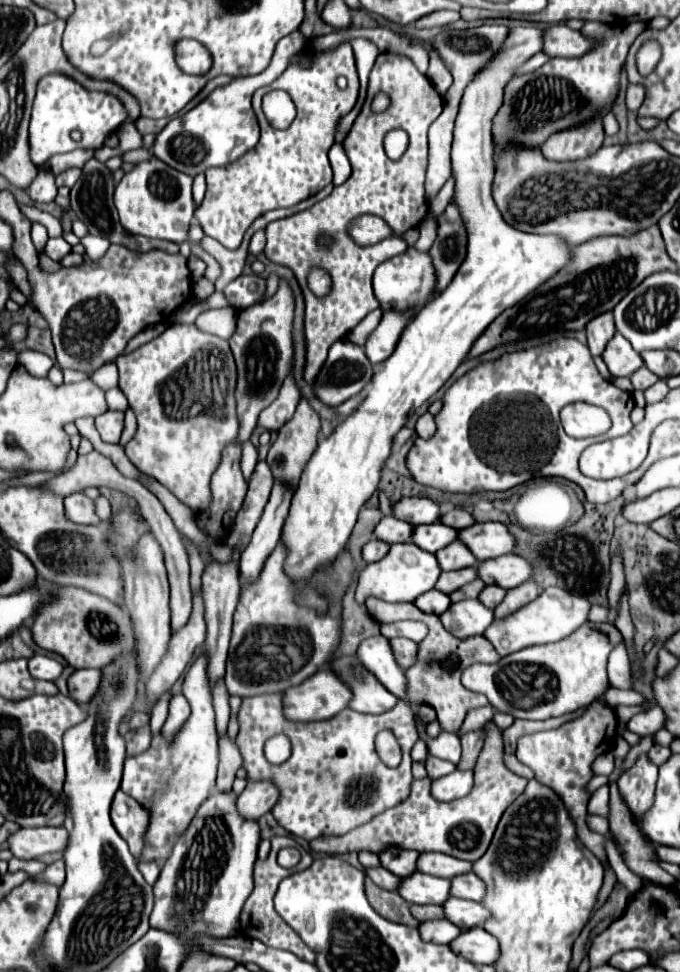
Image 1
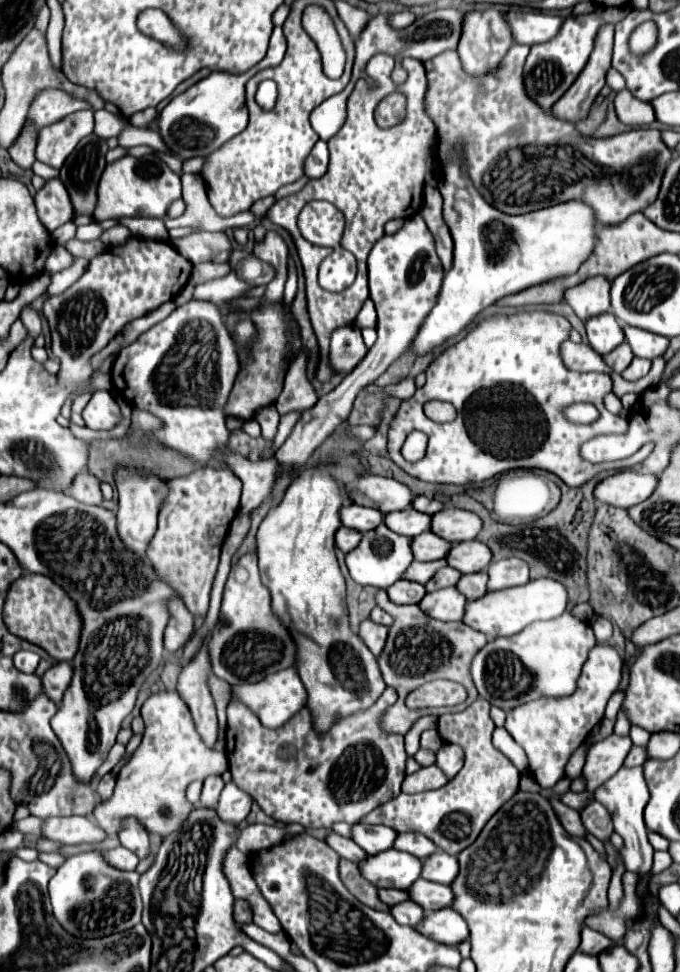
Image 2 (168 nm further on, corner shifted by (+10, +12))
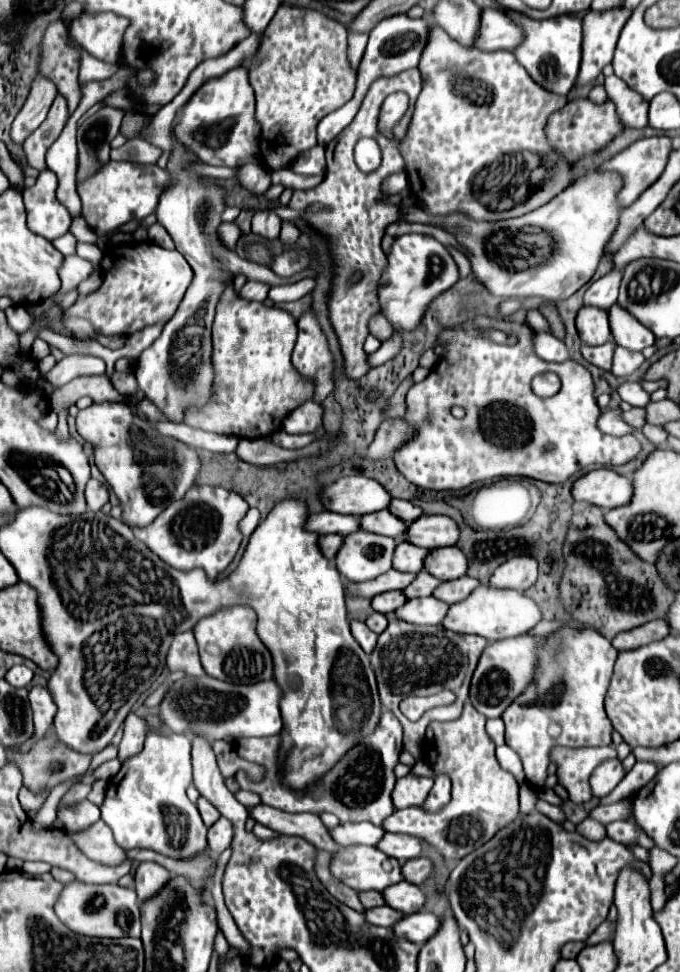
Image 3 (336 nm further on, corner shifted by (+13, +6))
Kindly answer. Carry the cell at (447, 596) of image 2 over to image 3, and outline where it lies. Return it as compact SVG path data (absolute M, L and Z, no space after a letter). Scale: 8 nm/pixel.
M429 596L429 598L407 600L407 604L403 604L403 608L395 610L395 616L399 616L399 620L407 620L411 624L425 626L425 624L441 624L447 610L449 610L449 604Z

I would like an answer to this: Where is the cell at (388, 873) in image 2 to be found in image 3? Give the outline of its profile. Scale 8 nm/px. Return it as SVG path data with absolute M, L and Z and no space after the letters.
M361 844L335 852L329 868L337 880L357 892L383 892L387 886L403 880L399 860L383 854L377 848L363 848Z

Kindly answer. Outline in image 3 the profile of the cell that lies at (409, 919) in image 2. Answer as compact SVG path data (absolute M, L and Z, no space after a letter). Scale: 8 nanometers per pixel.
M379 906L379 908L369 908L365 910L363 914L367 914L367 920L369 924L375 924L375 926L385 926L385 928L391 928L399 918L401 914L395 912L393 908L389 906Z

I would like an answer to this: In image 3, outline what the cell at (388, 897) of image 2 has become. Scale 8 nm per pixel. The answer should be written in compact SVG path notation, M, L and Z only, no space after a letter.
M371 890L371 892L359 892L359 900L361 900L361 904L365 908L373 908L373 906L383 906L385 904L383 896L379 892L375 892L375 890Z

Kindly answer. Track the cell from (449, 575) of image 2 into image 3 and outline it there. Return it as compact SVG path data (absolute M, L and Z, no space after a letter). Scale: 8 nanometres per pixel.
M421 570L421 572L417 572L415 580L403 590L403 594L407 598L423 598L423 596L431 596L437 586L439 586L439 580L431 574L427 574L425 570Z

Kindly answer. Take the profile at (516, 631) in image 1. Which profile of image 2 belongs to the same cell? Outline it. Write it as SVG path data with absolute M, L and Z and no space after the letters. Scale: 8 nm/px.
M538 578L538 580L530 580L528 584L522 584L518 588L488 592L486 596L482 596L478 600L468 602L464 624L486 634L488 638L514 636L514 634L522 632L526 626L530 626L532 622L558 618L566 610L566 604L568 604L568 592L560 582L556 582L552 578Z

